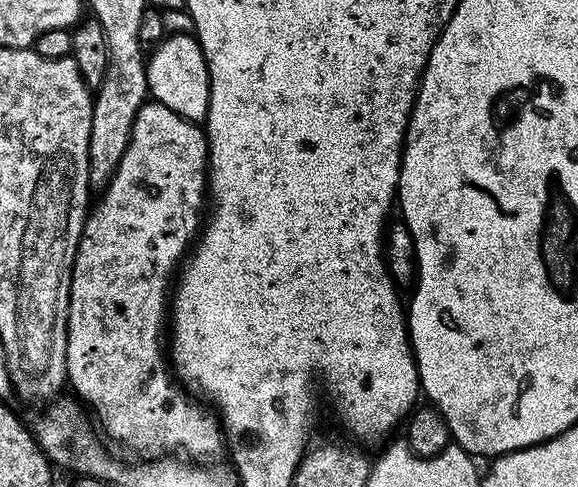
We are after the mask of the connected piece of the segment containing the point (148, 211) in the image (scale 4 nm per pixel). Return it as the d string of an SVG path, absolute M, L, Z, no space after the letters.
M149 99L134 119L122 163L118 163L103 190L104 198L91 206L84 233L80 236L68 304L66 381L77 394L72 393L96 412L101 431L132 459L179 455L204 463L208 461L207 457L222 449L222 426L215 412L182 391L179 384L172 385L174 377L165 350L164 353L160 350L160 332L163 329L165 332L166 310L170 305L170 286L178 266L201 232L207 187L207 132L197 122L187 121L182 115L170 111L170 107Z

